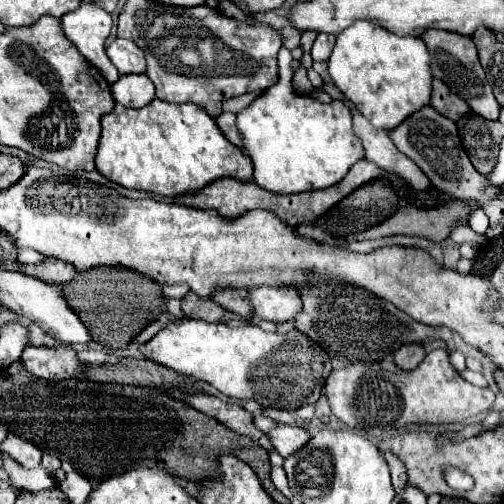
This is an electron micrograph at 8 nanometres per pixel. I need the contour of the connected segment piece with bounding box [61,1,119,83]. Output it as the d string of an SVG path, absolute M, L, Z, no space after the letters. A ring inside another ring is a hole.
M81 3L79 9L61 17L61 27L65 37L77 47L77 51L91 61L107 79L107 83L115 83L119 79L119 71L105 55L105 39L111 33L111 15L99 5Z

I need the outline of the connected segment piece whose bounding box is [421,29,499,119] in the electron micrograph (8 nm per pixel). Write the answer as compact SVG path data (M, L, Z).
M427 29L421 39L425 41L429 53L431 53L431 71L437 79L445 81L445 85L459 95L461 99L467 101L473 113L485 117L485 119L497 119L499 117L499 103L493 97L493 89L485 79L485 71L481 69L479 57L477 57L477 47L471 41L471 37L449 33L449 31L437 31L437 29Z

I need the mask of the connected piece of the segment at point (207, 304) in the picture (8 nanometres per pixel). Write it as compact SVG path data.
M189 291L183 301L181 301L181 309L187 317L191 319L203 319L207 323L219 323L221 319L225 319L229 313L225 309L221 309L221 305L217 305L213 299L209 297L199 297L197 293Z

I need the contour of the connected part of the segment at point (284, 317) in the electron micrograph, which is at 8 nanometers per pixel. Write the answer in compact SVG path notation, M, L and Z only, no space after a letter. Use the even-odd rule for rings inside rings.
M259 285L251 287L249 301L253 307L253 315L273 323L285 323L301 311L301 299L291 287L283 285Z

